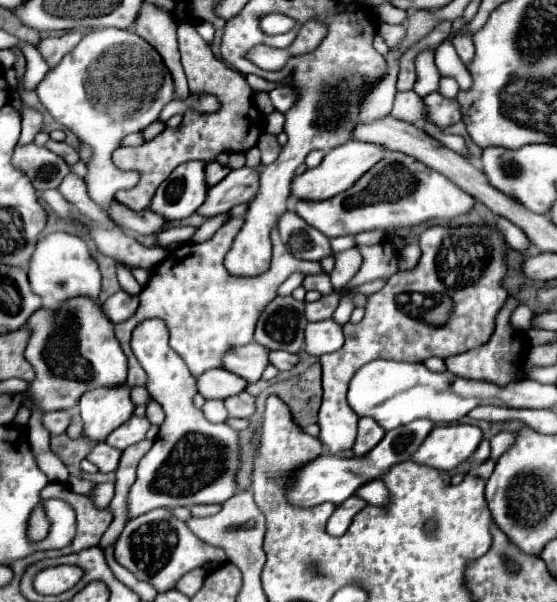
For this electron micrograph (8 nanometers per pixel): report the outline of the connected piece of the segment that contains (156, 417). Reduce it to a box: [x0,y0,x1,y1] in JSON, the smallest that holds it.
[146,398,164,426]

